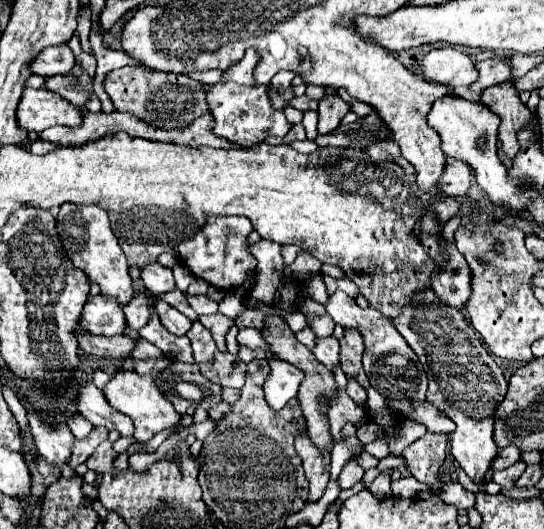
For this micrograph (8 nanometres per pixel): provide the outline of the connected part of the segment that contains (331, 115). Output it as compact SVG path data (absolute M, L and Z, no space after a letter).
M326 95L324 99L320 99L320 103L318 103L318 113L320 113L318 133L330 133L332 129L336 129L340 119L348 111L350 111L350 105L344 99L340 99L340 95Z

